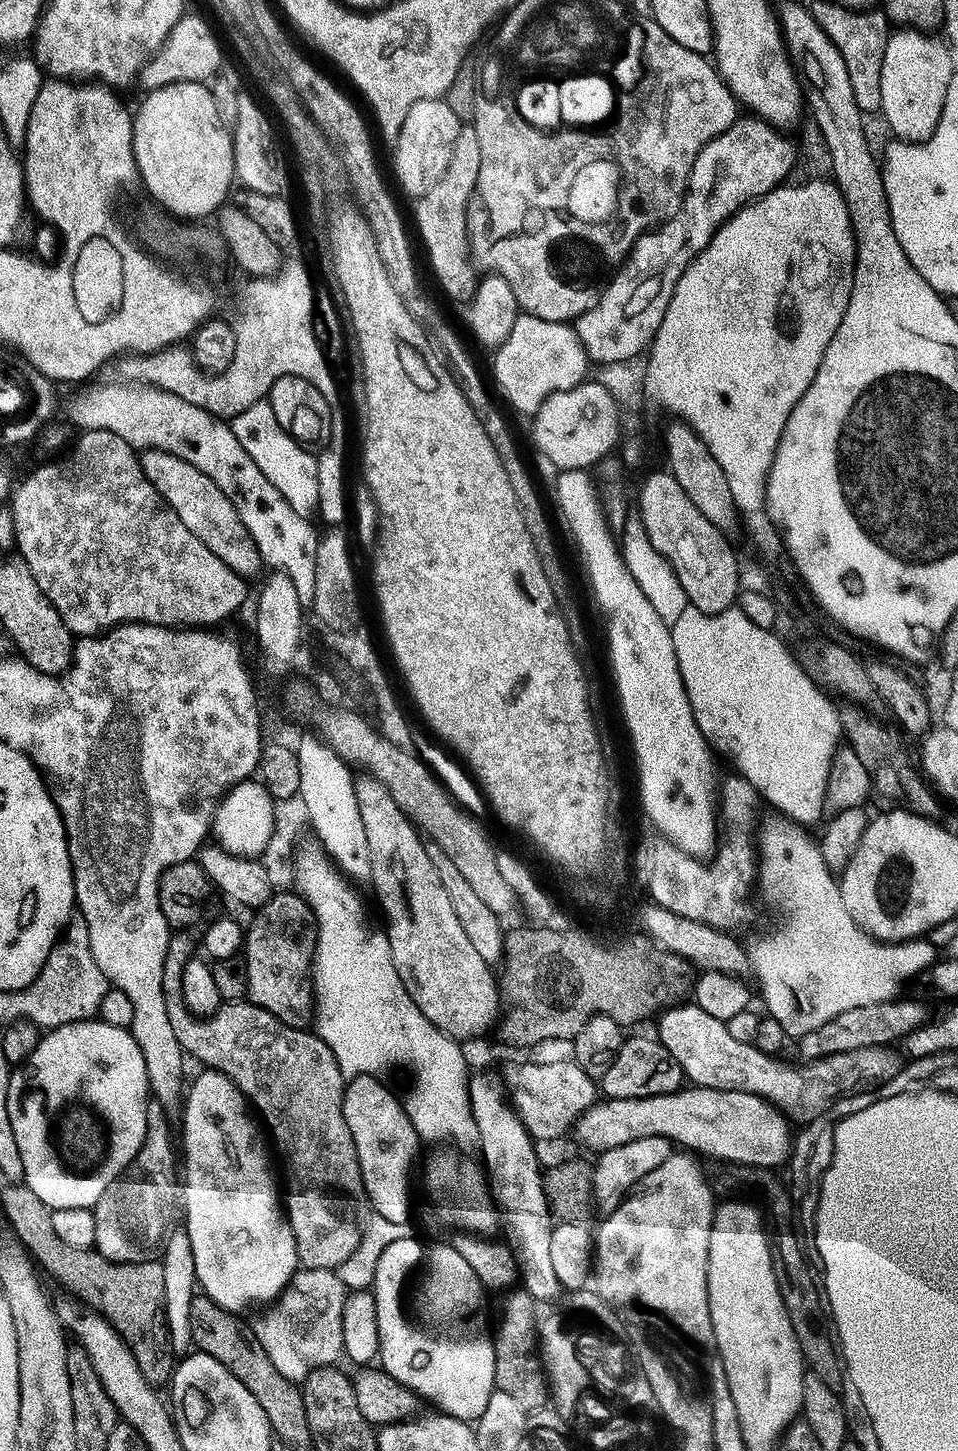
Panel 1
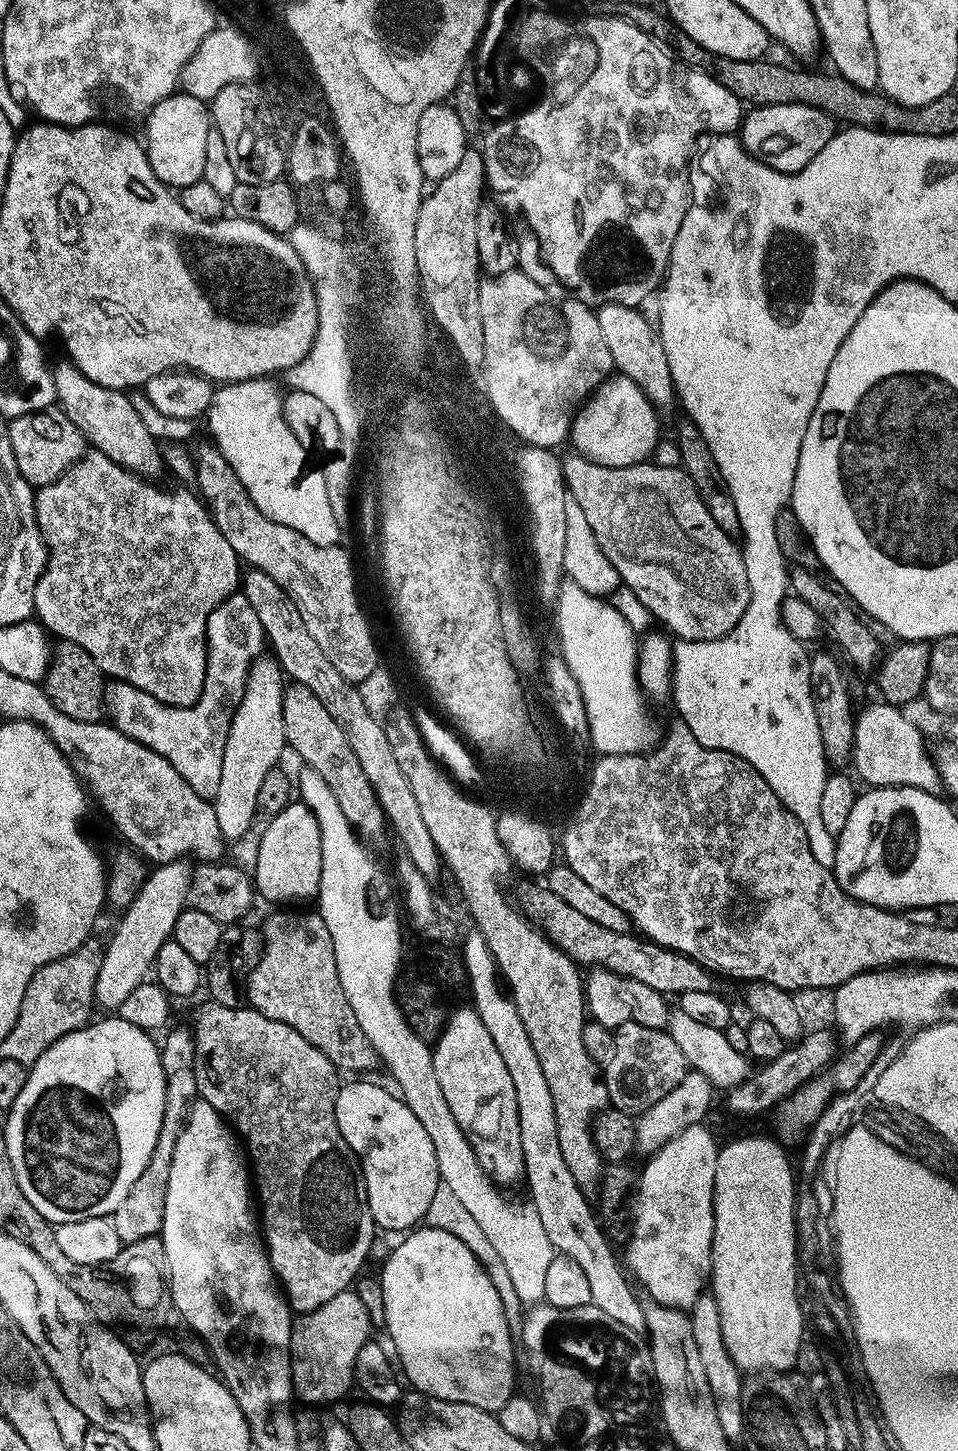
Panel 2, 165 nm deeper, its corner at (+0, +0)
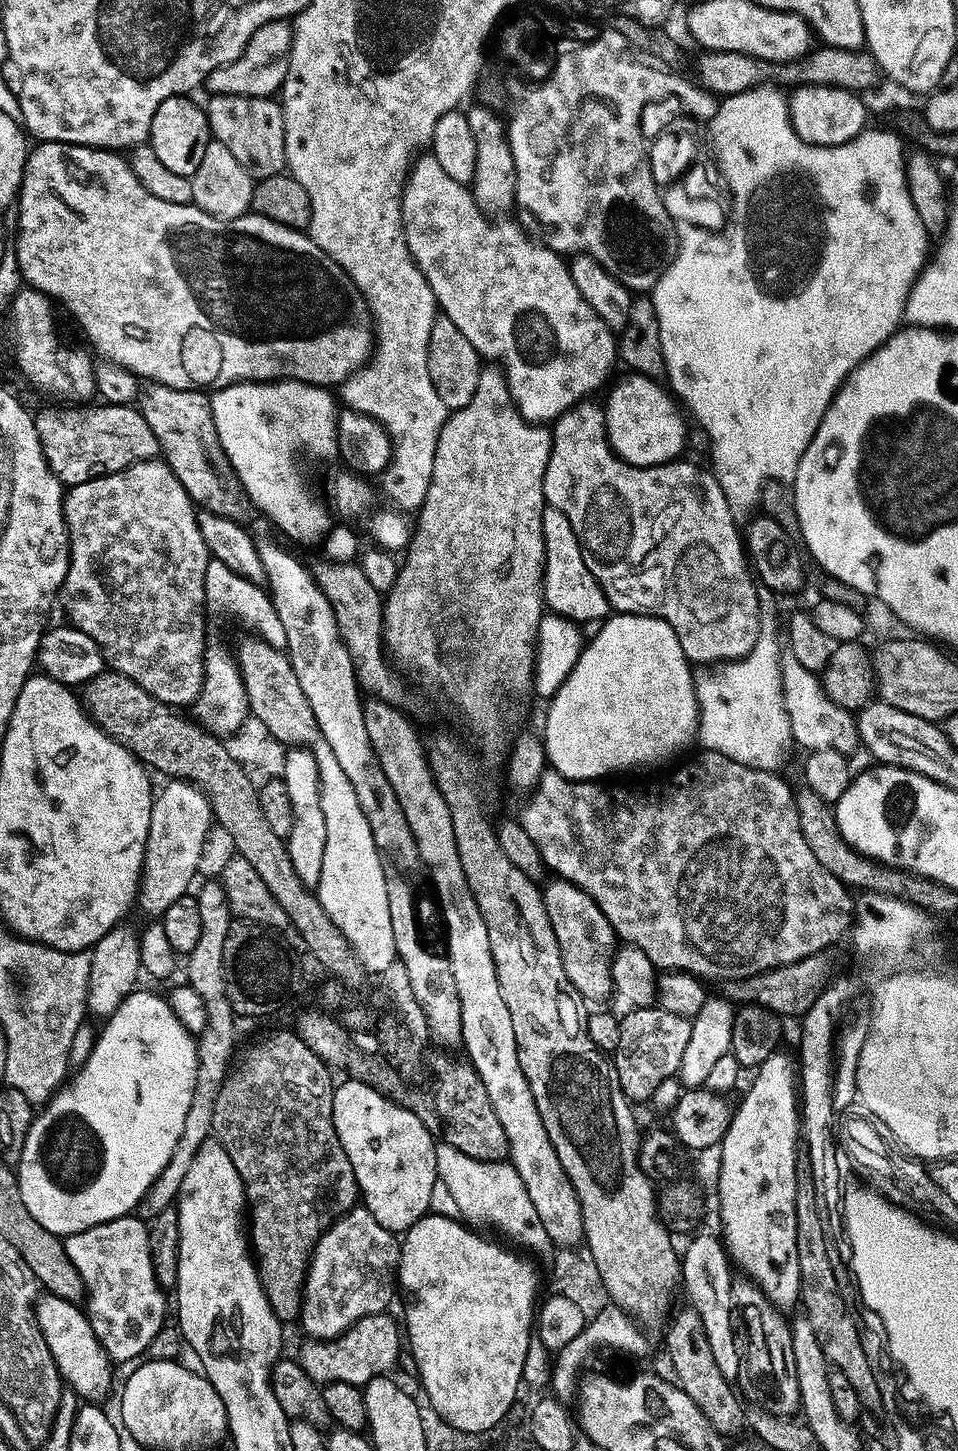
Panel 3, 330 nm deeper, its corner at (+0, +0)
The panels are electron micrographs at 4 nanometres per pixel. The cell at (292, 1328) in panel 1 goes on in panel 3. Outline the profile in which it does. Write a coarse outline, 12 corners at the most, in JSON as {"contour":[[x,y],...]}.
{"contour":[[363,1316],[298,1361],[317,1385],[391,1373],[402,1328]]}

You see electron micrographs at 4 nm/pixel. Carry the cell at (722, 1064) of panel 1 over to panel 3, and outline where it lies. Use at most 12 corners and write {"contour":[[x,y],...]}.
{"contour":[[542,888],[569,985],[612,988],[612,927],[581,888]]}

